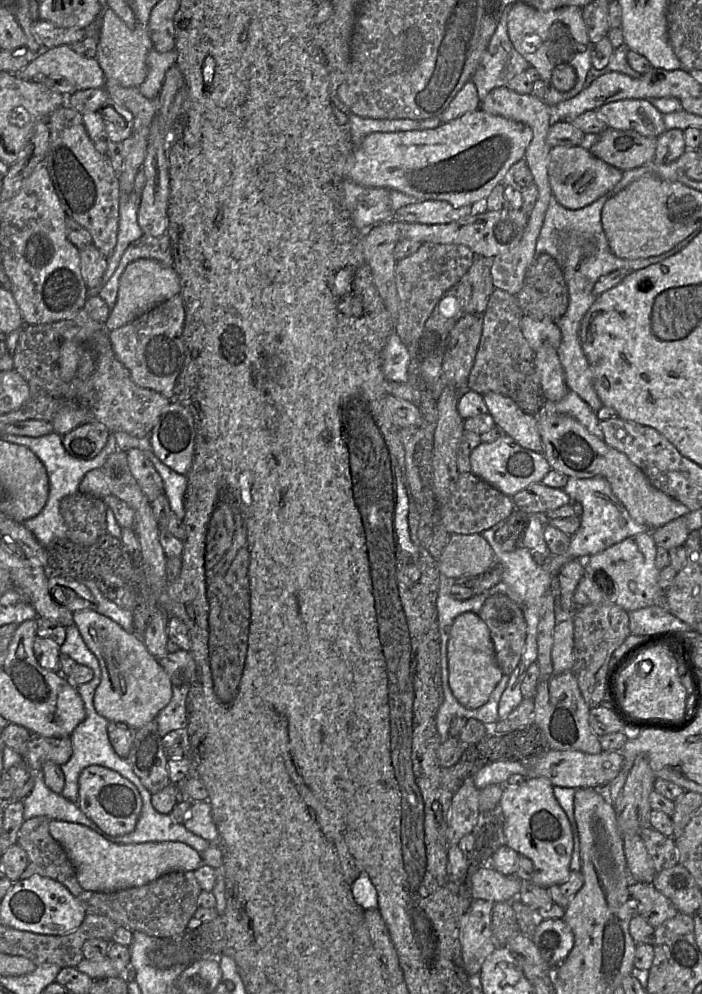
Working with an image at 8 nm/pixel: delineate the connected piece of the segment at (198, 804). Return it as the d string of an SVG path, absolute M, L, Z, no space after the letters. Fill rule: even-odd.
M190 801L187 816L182 823L184 827L209 843L219 843L219 834L212 818L212 811L208 801Z

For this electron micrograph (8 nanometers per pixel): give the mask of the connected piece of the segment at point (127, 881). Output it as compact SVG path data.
M57 819L50 820L49 832L65 850L81 887L92 892L116 892L139 887L171 871L195 871L202 862L200 854L182 842L120 844L107 840L85 825Z

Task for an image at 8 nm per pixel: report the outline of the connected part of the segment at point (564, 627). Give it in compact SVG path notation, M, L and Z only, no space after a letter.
M573 619L556 623L553 630L551 650L553 674L559 675L572 670L573 667Z

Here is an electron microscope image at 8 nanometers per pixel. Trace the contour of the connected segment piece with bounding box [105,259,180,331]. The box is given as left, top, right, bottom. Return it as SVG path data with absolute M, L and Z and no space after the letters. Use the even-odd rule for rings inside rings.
M151 259L135 260L128 264L122 273L117 300L105 327L107 331L120 328L179 293L179 277L173 267L162 266Z

